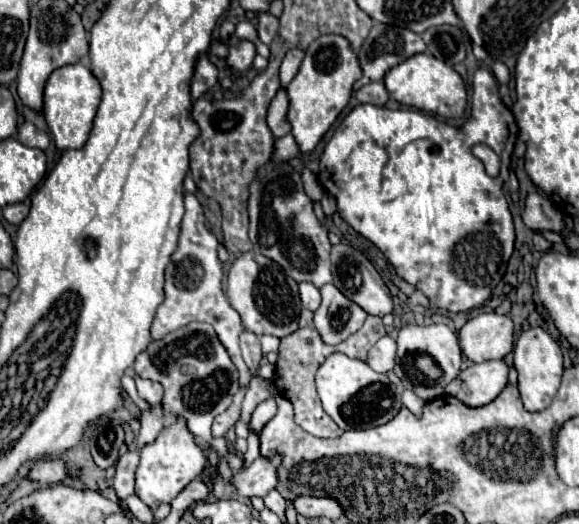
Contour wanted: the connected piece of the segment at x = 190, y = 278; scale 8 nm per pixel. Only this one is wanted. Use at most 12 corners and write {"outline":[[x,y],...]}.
{"outline":[[185,193],[179,249],[151,337],[211,323],[239,369],[243,323],[223,295],[217,239]]}

